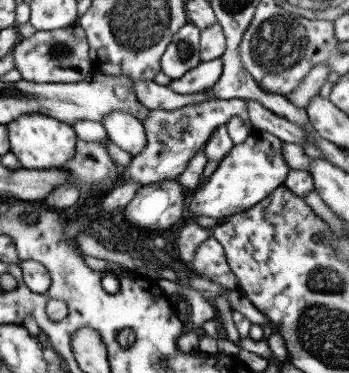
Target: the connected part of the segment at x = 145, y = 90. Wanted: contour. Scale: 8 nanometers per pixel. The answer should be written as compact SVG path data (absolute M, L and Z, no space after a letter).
M132 79L132 81L133 92L136 94L137 100L149 110L160 108L170 111L185 105L196 105L202 101L215 98L211 94L210 88L196 93L179 94L174 93L168 86L162 86L153 81L144 81L142 79Z

